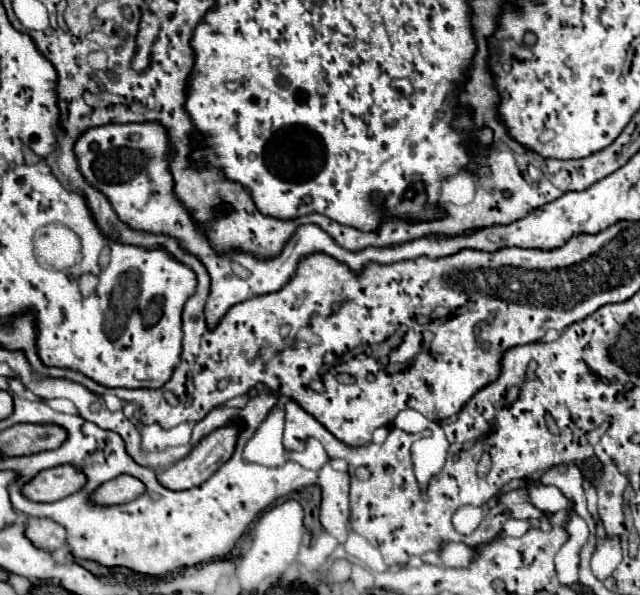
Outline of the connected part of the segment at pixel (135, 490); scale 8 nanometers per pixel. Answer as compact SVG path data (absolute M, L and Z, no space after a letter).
M122 474L114 480L108 480L104 482L92 496L92 500L96 504L106 504L106 506L112 506L112 504L124 504L124 502L130 502L134 498L138 498L140 494L146 492L146 486L142 480L130 476L130 474Z

